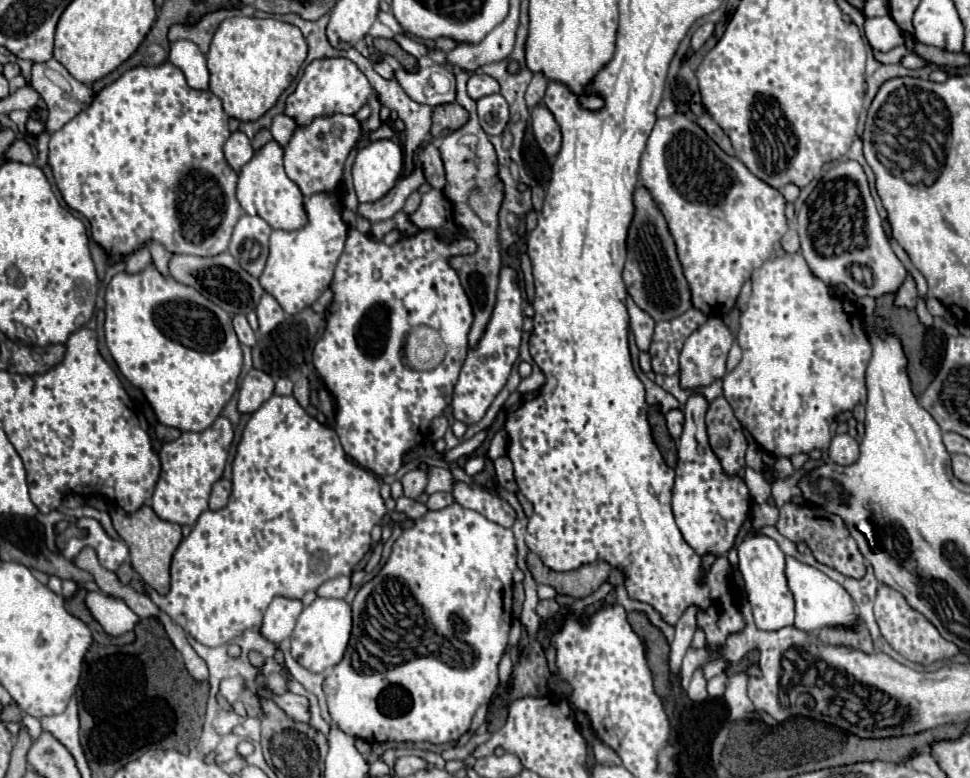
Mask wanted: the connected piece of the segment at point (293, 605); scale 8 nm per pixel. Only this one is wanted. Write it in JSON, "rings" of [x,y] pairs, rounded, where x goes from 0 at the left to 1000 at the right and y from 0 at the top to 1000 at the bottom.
{"rings":[[[285,766],[274,789],[272,789],[272,799],[270,799],[270,817],[282,828],[289,828],[293,820],[297,820],[303,810],[305,794],[309,792],[313,776],[311,771],[299,771],[295,766]]]}

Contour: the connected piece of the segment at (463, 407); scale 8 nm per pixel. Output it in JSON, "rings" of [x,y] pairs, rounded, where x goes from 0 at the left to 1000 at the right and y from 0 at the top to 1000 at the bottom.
{"rings":[[[520,342],[515,350],[515,368],[513,368],[513,383],[509,401],[505,406],[505,414],[495,434],[495,440],[482,450],[482,458],[478,463],[474,486],[468,496],[468,509],[466,509],[466,524],[468,524],[468,537],[478,542],[478,545],[489,545],[493,542],[511,506],[520,499],[526,476],[534,460],[536,450],[536,437],[538,437],[538,380],[536,380],[536,365],[532,357],[532,347],[526,342]]]}

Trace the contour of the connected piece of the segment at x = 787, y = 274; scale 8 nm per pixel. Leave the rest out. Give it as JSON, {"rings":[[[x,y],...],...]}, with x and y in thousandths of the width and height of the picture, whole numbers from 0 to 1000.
{"rings":[[[825,324],[790,334],[790,339],[775,350],[773,360],[775,380],[763,404],[761,424],[761,442],[767,455],[761,473],[746,483],[746,512],[790,581],[810,589],[837,578],[849,581],[858,566],[856,545],[862,532],[878,527],[893,512],[891,478],[899,447],[889,424],[887,401],[878,388],[856,380],[854,368],[835,350]]]}

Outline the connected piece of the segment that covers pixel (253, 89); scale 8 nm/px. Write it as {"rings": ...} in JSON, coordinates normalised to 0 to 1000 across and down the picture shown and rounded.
{"rings":[[[233,23],[216,54],[216,118],[229,129],[235,149],[245,152],[247,157],[266,154],[285,134],[293,113],[299,111],[315,77],[315,67],[315,51],[301,31],[285,23]]]}

